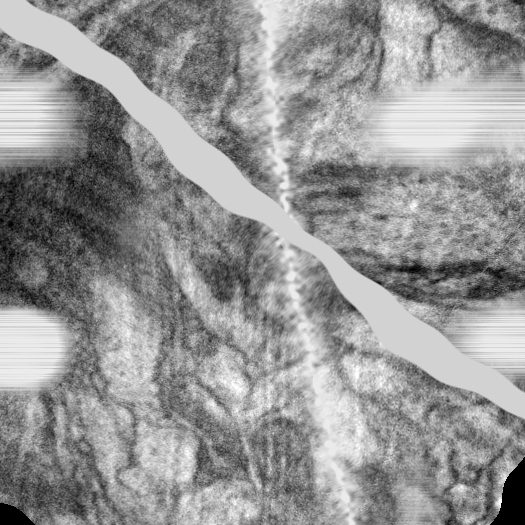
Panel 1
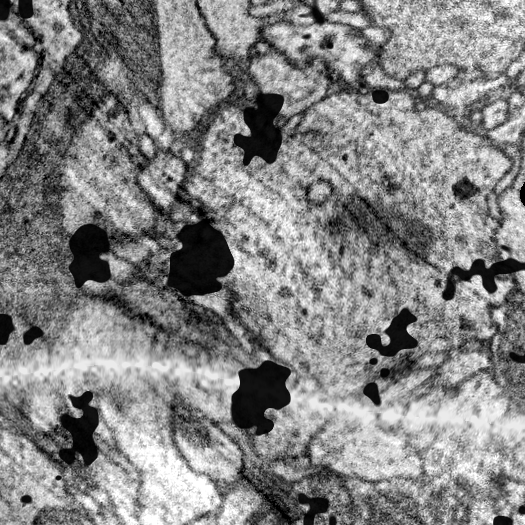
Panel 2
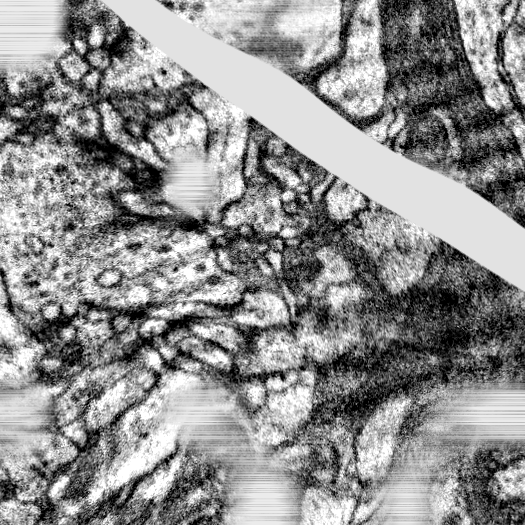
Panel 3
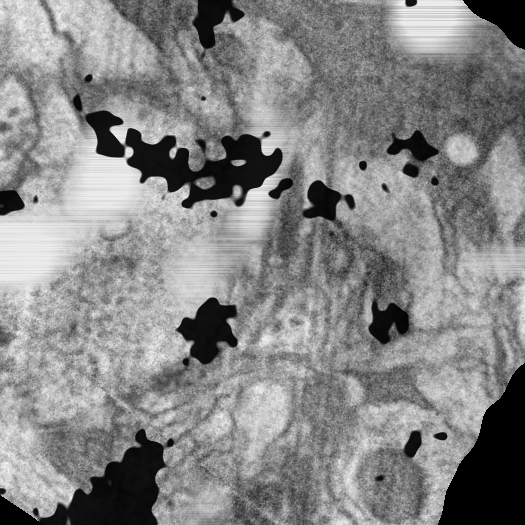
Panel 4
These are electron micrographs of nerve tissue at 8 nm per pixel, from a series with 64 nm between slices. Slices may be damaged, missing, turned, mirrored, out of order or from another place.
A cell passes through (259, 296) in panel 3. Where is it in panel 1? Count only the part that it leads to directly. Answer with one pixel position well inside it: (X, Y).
(269, 293)

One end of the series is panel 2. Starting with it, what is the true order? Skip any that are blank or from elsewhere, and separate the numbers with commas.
2, 4, 1, 3

